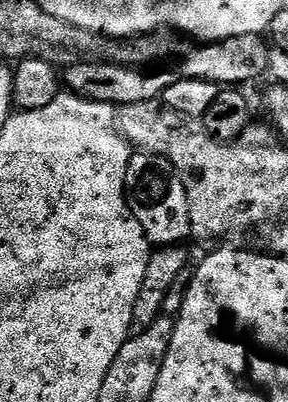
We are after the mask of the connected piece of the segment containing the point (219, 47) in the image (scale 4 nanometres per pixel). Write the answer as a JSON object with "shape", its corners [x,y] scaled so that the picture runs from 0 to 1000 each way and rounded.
{"shape":[[[823,87],[767,102],[705,104],[594,167],[549,162],[531,172],[497,172],[413,157],[250,162],[226,169],[222,216],[240,234],[271,236],[281,246],[347,251],[420,271],[444,261],[486,261],[486,251],[559,249],[576,226],[597,221],[597,211],[635,206],[642,197],[670,197],[681,206],[736,206],[771,221],[813,221],[840,211],[826,206],[868,206],[934,172],[938,127],[941,109],[910,87]]]}

